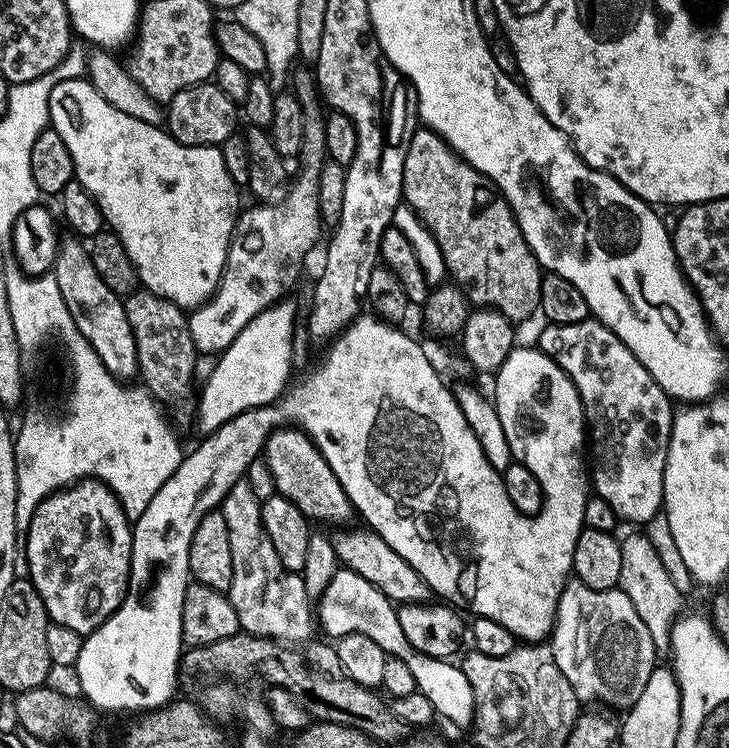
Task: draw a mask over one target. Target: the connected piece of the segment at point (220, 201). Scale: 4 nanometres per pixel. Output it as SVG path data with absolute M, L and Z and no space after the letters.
M86 78L63 80L58 86L54 86L48 103L48 118L52 129L58 134L62 134L62 142L66 142L66 150L70 150L70 158L76 167L75 179L79 180L82 186L86 186L89 194L100 203L105 225L121 240L126 254L132 260L134 268L138 270L141 285L147 291L158 294L171 304L176 304L185 310L199 308L200 305L206 303L216 293L216 288L220 284L220 275L224 273L224 263L232 241L232 231L236 228L236 221L242 211L241 189L232 181L230 173L226 171L226 162L222 162L219 147L186 146L175 140L163 127L138 122L138 118L130 118L130 114L122 114L122 110L114 110L114 106L110 106L110 102L106 102L106 98L102 98L102 94L98 94L92 83Z

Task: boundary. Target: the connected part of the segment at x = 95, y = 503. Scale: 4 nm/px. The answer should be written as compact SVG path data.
M85 478L79 484L71 484L69 488L61 488L53 496L47 496L41 504L35 505L31 517L32 521L26 533L28 541L25 544L23 541L22 544L23 559L24 556L28 559L27 579L31 580L38 590L38 594L48 611L49 621L53 624L70 626L70 630L78 630L78 634L85 637L98 626L102 626L102 622L106 622L106 618L110 618L110 614L114 614L114 610L118 610L118 606L124 601L124 592L128 589L128 575L130 574L130 562L132 561L132 524L127 514L122 510L122 506L115 494L105 484L100 483L99 480L91 478Z

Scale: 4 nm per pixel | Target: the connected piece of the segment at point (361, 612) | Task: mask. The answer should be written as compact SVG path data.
M343 566L337 567L334 578L324 587L318 597L318 628L325 632L328 638L339 638L357 632L366 634L373 642L378 642L382 650L393 660L404 660L406 666L414 674L417 692L426 694L430 698L430 706L434 706L437 717L442 721L449 720L466 730L473 727L475 718L474 693L470 688L469 679L466 678L463 667L451 659L435 660L433 656L422 654L406 642L406 634L402 634L402 626L398 622L397 605L382 594L362 574L354 574L354 570Z

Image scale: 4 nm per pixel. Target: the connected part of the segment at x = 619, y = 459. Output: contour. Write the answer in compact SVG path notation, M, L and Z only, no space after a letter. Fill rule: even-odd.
M589 318L582 322L574 322L573 324L548 324L544 326L544 329L540 332L538 347L540 351L545 352L546 355L572 379L580 395L580 401L584 407L586 436L590 441L590 484L594 489L595 495L601 496L606 502L610 502L610 510L614 510L616 517L621 521L629 520L632 526L644 526L640 524L646 523L647 520L654 519L655 516L659 517L664 502L664 471L666 470L668 443L670 442L672 421L674 419L673 401L662 390L662 386L658 386L658 382L654 382L654 378L650 378L646 366L642 366L642 362L638 362L638 358L634 358L634 354L630 354L630 350L626 345L624 345L607 326L601 324L600 321L595 318Z

